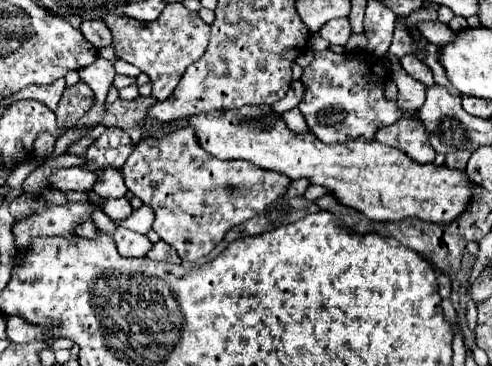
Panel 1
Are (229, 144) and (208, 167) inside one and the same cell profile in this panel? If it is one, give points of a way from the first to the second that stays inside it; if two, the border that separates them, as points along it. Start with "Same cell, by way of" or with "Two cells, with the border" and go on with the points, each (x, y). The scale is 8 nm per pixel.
Two cells, with the border (193, 126), (193, 129), (196, 129), (196, 136), (200, 141), (200, 146), (208, 154), (229, 161), (245, 160), (261, 169)

